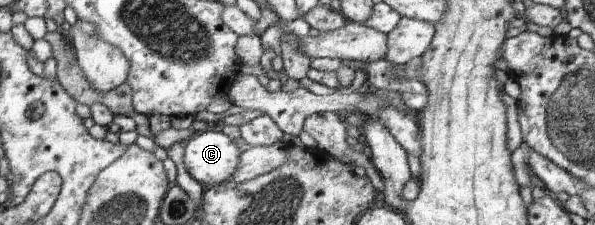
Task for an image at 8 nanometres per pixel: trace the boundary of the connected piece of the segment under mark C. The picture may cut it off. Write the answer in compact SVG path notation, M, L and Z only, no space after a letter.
M218 128L187 142L183 161L190 176L208 189L226 184L235 176L241 154L238 144Z

